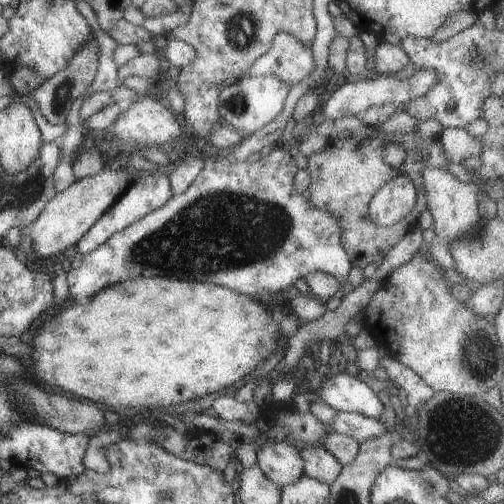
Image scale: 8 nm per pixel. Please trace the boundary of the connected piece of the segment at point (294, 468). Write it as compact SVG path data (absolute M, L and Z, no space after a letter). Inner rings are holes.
M283 441L266 442L256 450L256 466L263 475L280 488L295 483L304 475L299 448Z

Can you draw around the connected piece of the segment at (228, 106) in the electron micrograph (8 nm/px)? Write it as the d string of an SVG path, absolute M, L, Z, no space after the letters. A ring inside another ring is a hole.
M274 75L243 77L237 83L223 88L217 98L217 111L223 123L238 131L242 137L260 130L282 110L290 85Z

